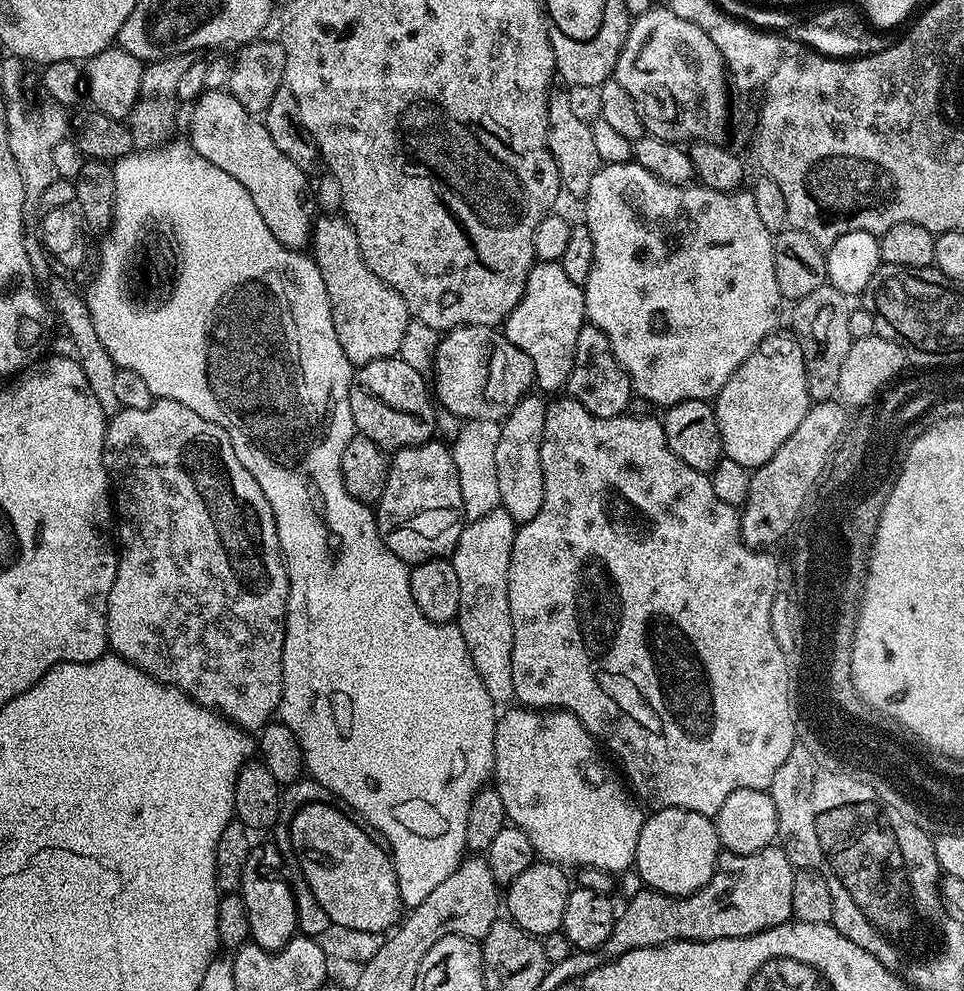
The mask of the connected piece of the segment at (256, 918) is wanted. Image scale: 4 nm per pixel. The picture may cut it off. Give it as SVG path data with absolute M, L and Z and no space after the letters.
M259 844L253 847L252 853L246 858L244 877L240 883L240 892L244 898L246 914L250 918L250 940L258 947L264 948L267 952L279 952L292 941L297 935L296 907L292 897L292 888L288 885L287 879L282 875L282 864L280 868L280 852L272 844Z

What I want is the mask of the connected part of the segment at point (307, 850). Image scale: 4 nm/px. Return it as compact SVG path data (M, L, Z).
M307 804L297 810L290 822L292 848L296 851L295 863L299 864L310 890L314 890L318 906L326 910L333 924L350 930L387 933L402 916L396 868L391 855L370 838L367 827L359 828L355 824L357 821L347 811L344 812L339 812L332 804Z

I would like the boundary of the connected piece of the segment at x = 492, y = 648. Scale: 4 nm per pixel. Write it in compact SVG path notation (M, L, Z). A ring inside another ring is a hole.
M495 508L486 514L486 518L465 523L456 547L450 553L460 587L458 623L462 638L466 638L466 650L470 650L474 670L478 670L478 678L482 678L486 694L490 694L492 703L497 706L507 705L514 697L514 630L510 622L508 575L517 527L516 521L510 518L510 514L506 514L504 508Z

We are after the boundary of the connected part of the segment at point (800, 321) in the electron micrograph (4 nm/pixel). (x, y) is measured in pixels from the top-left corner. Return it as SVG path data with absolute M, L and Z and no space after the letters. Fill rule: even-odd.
M824 283L818 290L806 294L806 298L795 301L792 308L792 328L804 355L806 386L813 401L831 400L838 390L838 370L846 354L850 354L852 335L850 334L850 314L853 305L849 297L842 294L834 285Z

